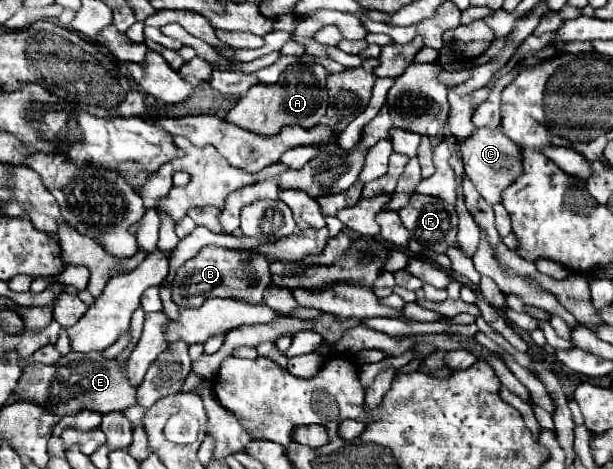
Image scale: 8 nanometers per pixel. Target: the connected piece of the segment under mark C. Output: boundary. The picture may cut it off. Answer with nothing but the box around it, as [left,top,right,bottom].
[461,129,523,205]

